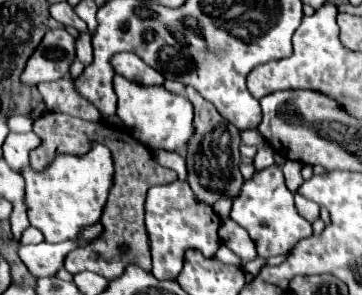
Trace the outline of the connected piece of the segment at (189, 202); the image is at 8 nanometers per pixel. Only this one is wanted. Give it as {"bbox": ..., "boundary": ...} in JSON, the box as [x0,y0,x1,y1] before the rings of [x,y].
{"bbox":[146,149,220,279],"boundary":[[[158,149],[155,151],[157,162],[176,171],[178,179],[166,185],[154,185],[148,191],[146,199],[146,231],[150,237],[150,253],[152,253],[152,273],[158,279],[176,279],[182,269],[184,251],[194,247],[202,251],[206,257],[214,257],[218,251],[218,223],[220,217],[214,209],[198,201],[192,193],[187,178],[186,162],[183,155],[177,151]]]}

